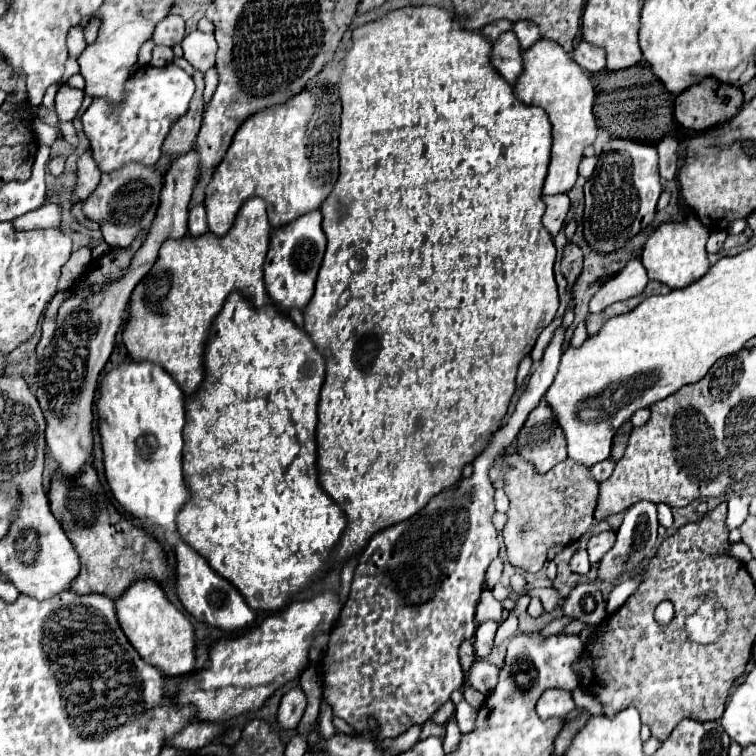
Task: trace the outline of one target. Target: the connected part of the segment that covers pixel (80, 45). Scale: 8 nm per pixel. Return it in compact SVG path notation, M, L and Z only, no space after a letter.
M76 25L76 27L72 27L72 31L68 33L68 51L70 51L70 57L78 59L84 49L86 49L84 31L82 31L80 25Z

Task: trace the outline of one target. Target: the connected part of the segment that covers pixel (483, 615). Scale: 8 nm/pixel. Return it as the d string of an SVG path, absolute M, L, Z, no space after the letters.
M484 589L482 597L480 597L480 605L476 607L476 621L500 621L502 619L502 605L498 599L494 599L490 589Z

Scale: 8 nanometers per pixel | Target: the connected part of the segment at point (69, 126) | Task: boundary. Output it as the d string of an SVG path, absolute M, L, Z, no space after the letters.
M70 121L70 123L62 123L62 137L64 137L70 145L74 145L74 147L78 147L78 143L80 143L78 133L76 133L72 121Z

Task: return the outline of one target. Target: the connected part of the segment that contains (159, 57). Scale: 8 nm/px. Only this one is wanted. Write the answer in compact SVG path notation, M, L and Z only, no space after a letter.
M155 46L152 52L150 65L162 67L173 62L174 53L172 48L166 46Z

